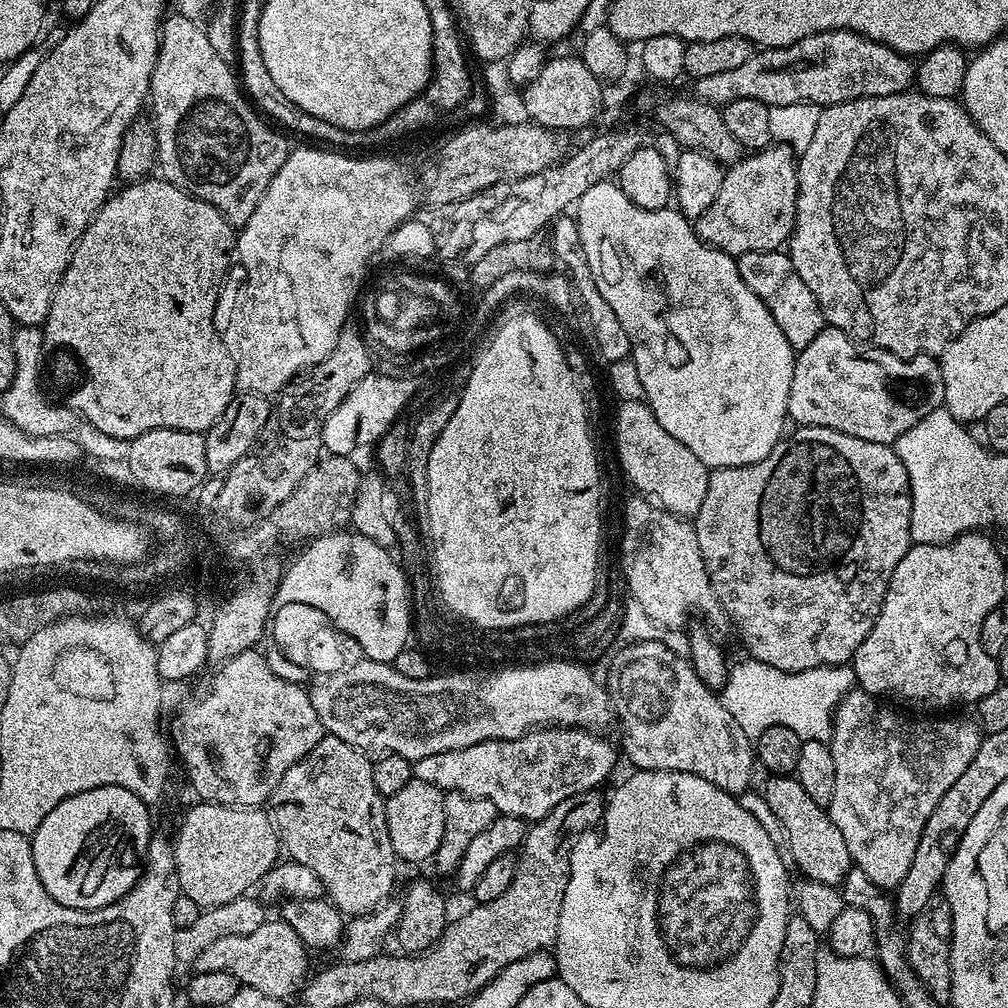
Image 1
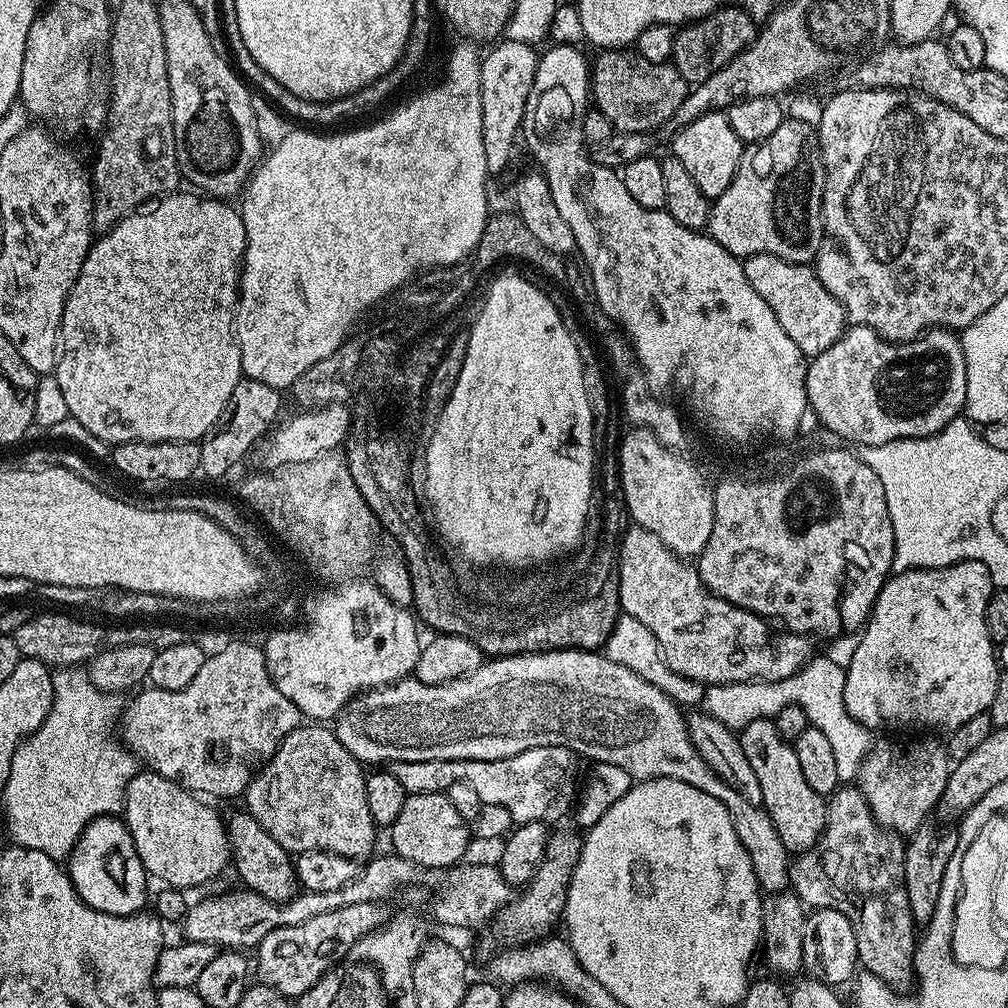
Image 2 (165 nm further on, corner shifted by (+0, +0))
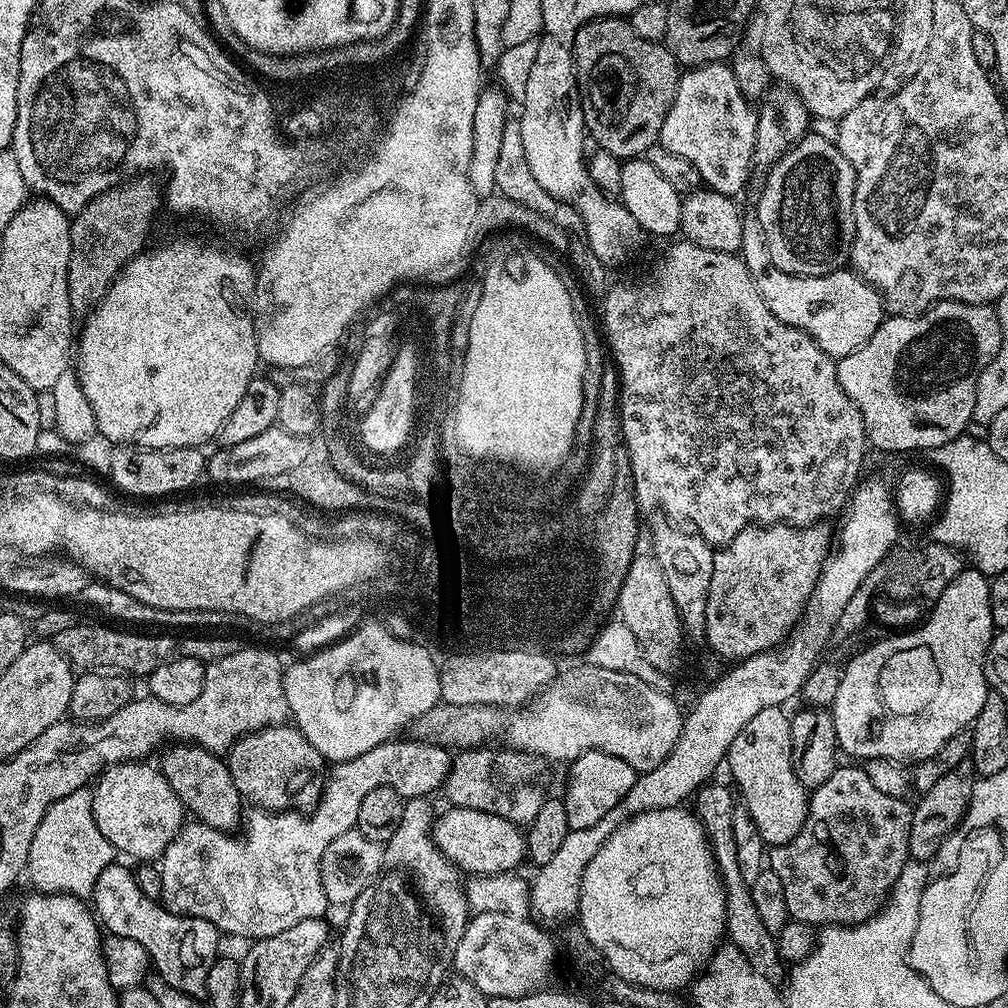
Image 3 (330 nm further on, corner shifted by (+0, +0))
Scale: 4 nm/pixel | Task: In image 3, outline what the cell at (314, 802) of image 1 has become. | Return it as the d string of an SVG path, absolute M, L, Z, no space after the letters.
M287 723L247 732L232 743L226 763L241 797L266 812L311 810L320 801L326 779L326 761L294 726Z

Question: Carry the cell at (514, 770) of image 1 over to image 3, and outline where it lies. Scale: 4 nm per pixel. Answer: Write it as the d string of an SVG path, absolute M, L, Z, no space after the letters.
M420 738L404 739L388 740L374 746L374 750L366 750L366 754L358 754L358 758L333 763L327 769L324 790L316 807L311 809L309 820L304 817L307 815L296 810L252 810L249 816L247 813L243 817L239 835L219 832L199 822L185 823L158 860L162 878L160 900L164 907L175 916L193 916L214 922L221 933L245 936L248 942L282 934L282 930L290 930L290 926L298 926L300 922L321 919L324 911L330 908L320 881L322 854L326 854L326 846L330 846L338 834L346 834L356 828L356 811L358 806L362 806L362 798L366 798L370 790L378 790L378 786L390 786L405 798L428 798L435 788L437 791L443 785L452 769L453 753L447 747Z

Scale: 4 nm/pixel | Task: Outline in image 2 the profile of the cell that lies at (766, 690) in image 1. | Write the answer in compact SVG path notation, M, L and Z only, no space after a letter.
M813 655L808 663L802 665L797 672L778 682L764 680L747 680L737 684L710 684L704 690L703 711L733 730L742 730L755 720L771 720L786 706L797 704L806 710L806 718L811 727L822 730L826 734L830 746L834 746L834 759L838 766L838 778L842 782L857 779L860 767L868 752L874 746L873 733L862 726L846 710L844 701L845 669L836 660L828 656Z

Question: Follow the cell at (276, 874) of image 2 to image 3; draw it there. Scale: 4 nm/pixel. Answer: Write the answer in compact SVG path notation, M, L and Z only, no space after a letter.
M183 742L173 743L163 749L164 757L158 761L160 773L166 782L178 794L185 809L192 812L197 821L210 826L219 832L235 833L242 824L242 797L238 786L234 786L234 778L230 778L227 763L217 753L208 752L196 744Z

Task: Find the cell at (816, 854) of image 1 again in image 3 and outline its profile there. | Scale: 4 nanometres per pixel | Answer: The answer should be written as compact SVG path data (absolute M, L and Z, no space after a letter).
M783 707L758 710L758 714L754 714L754 718L750 718L750 722L742 726L742 730L738 730L738 738L734 738L726 757L726 768L732 771L733 782L740 787L740 792L744 795L743 807L748 809L758 834L762 834L764 843L768 846L785 844L793 840L798 830L802 830L808 813L810 792L802 786L802 782L798 782L798 774L794 774L792 747L790 746L792 721L789 713L786 714L784 711Z

